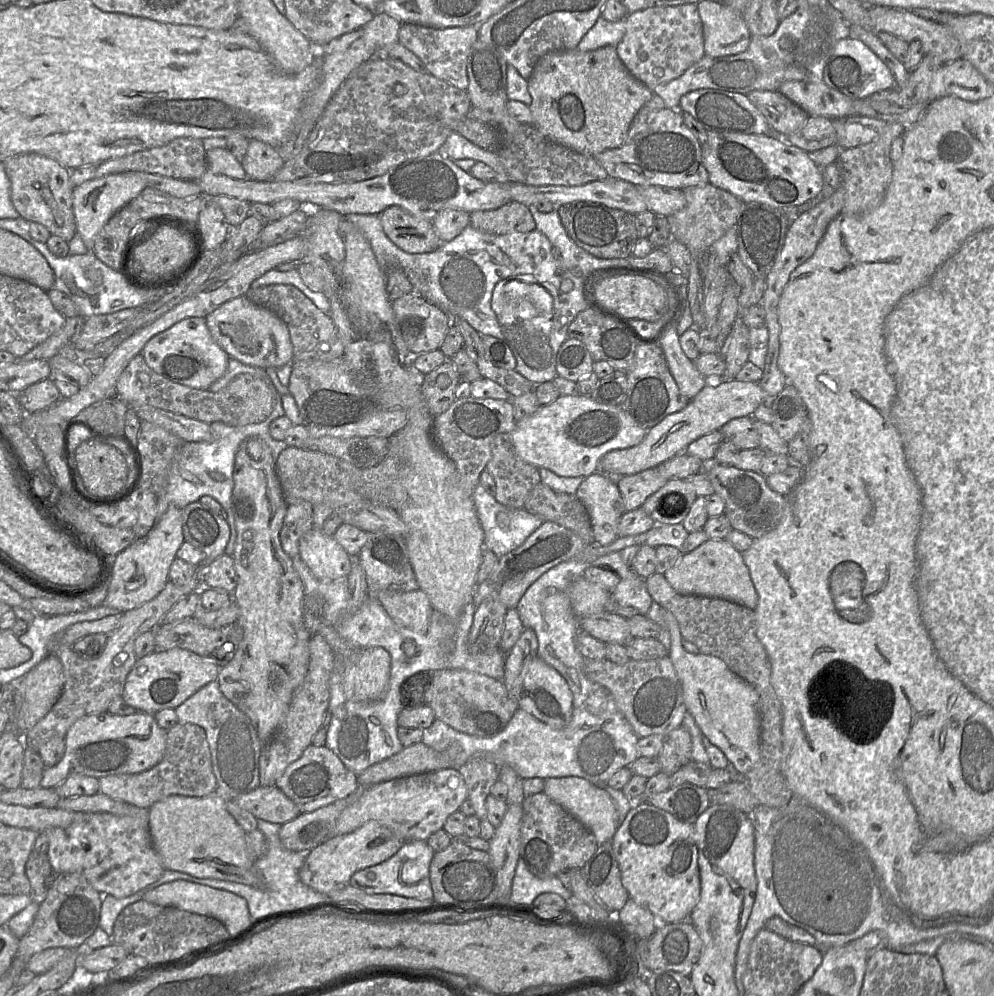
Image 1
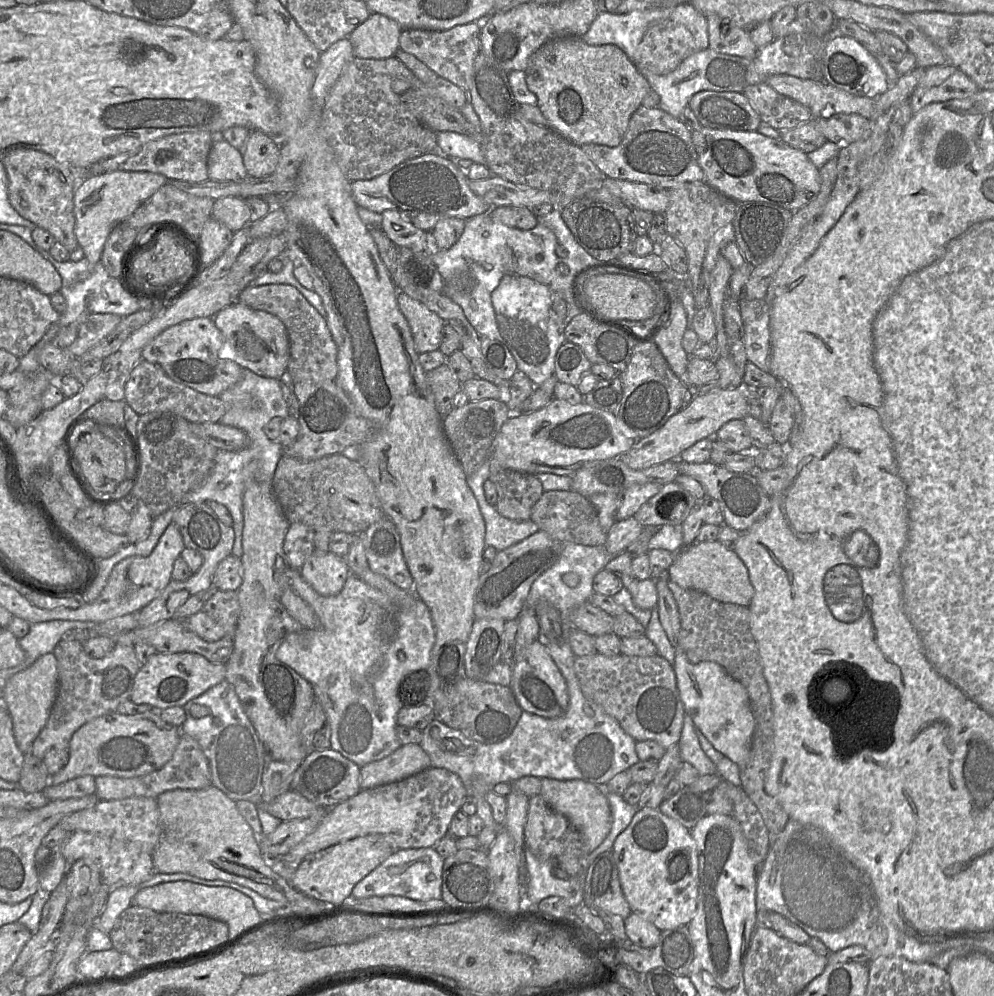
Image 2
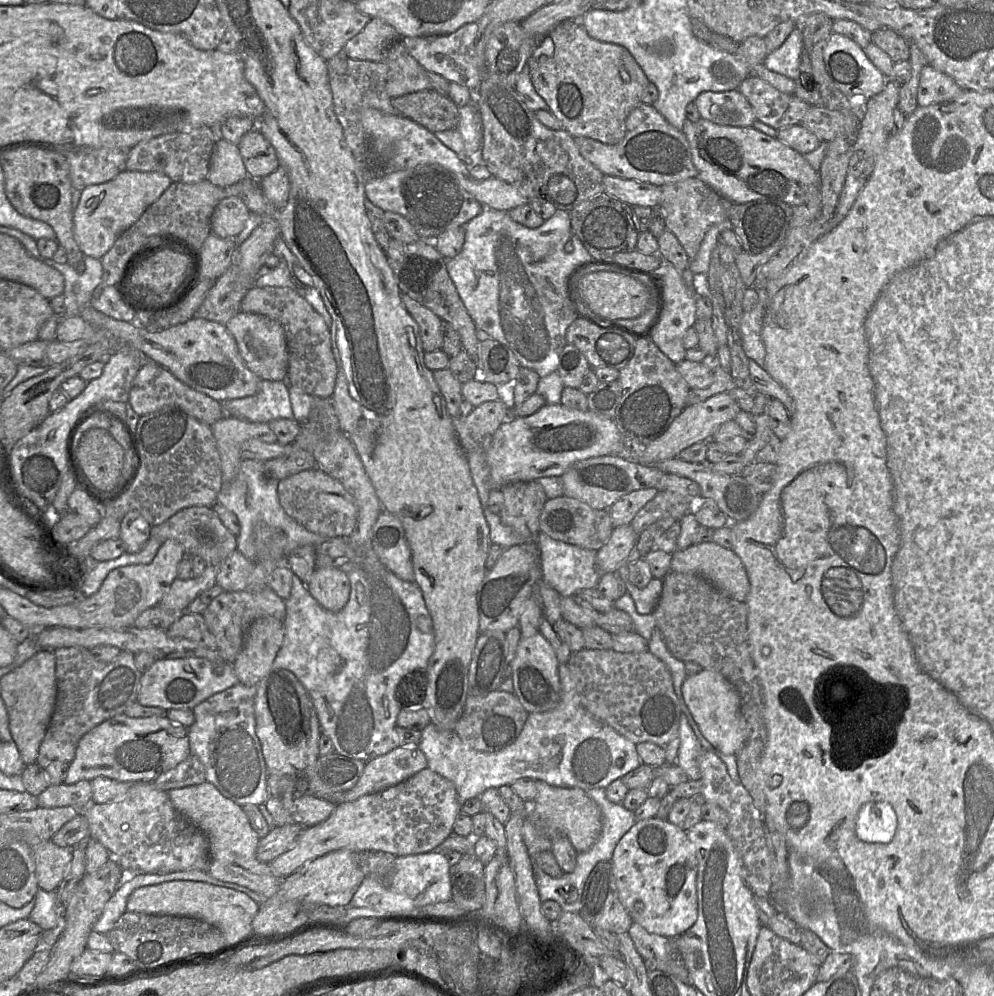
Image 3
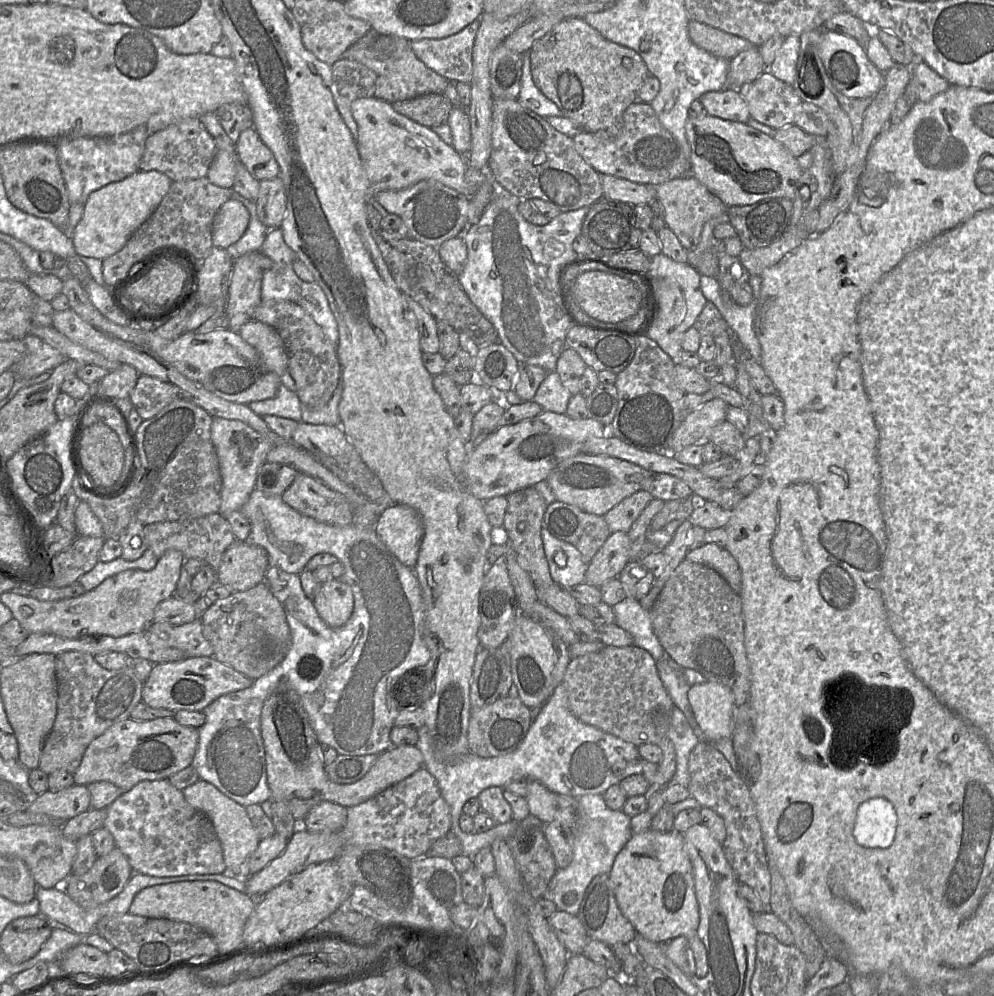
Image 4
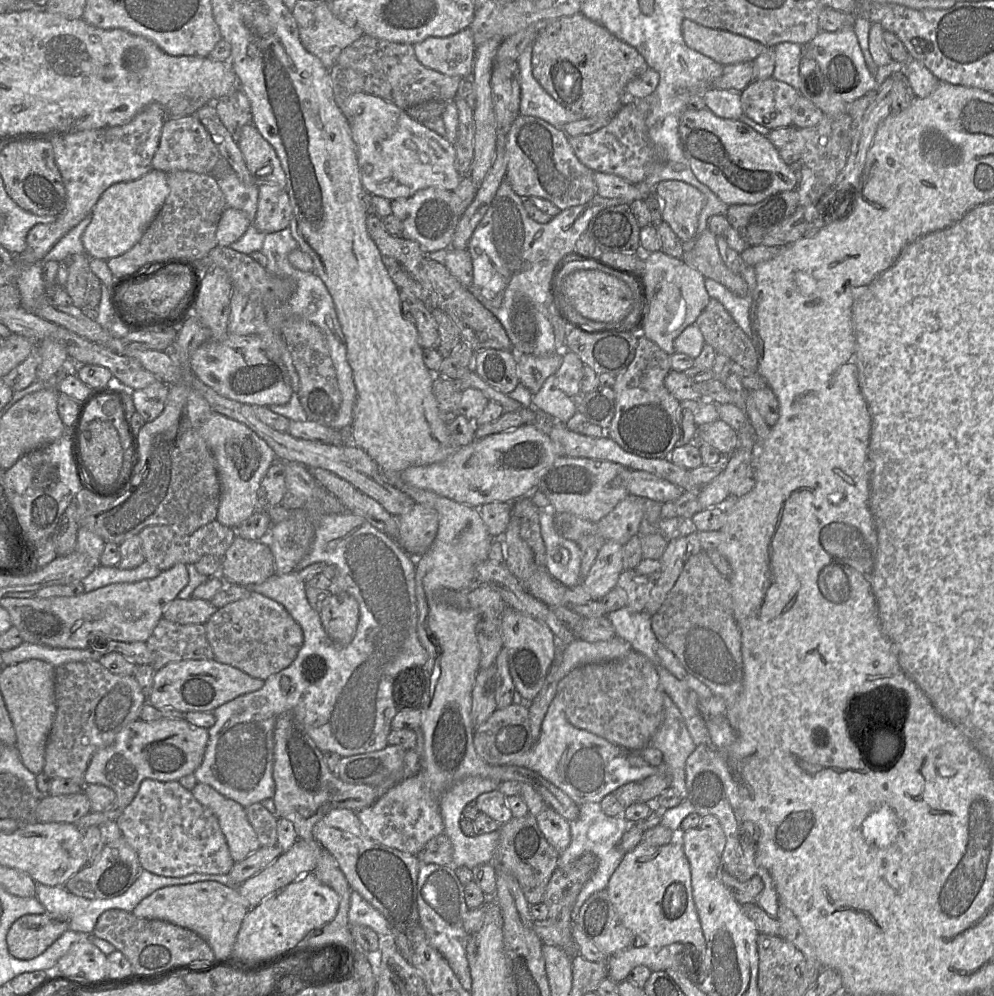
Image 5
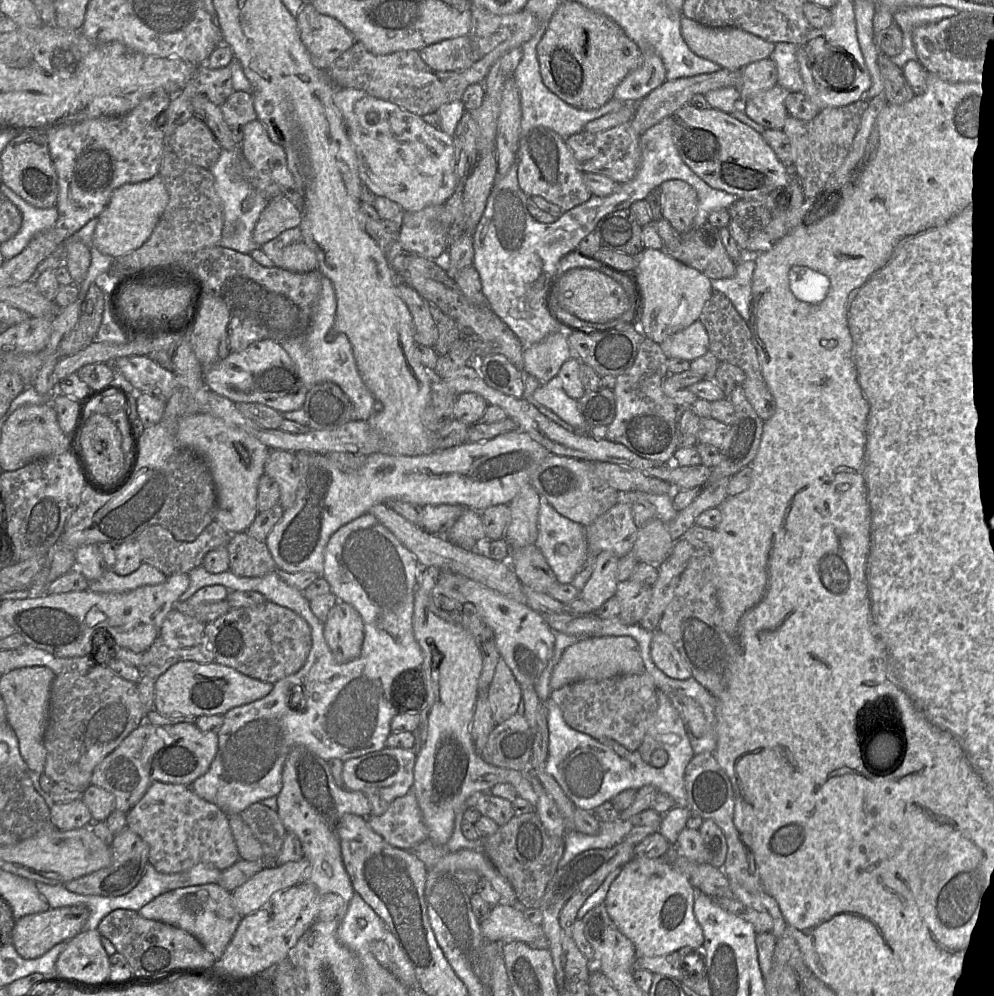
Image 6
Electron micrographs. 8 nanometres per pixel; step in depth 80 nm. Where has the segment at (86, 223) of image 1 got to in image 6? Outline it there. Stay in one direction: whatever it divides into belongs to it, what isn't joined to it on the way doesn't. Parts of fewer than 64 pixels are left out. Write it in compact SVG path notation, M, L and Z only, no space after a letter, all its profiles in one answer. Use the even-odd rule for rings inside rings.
M159 174L133 184L124 184L113 191L108 204L97 217L91 246L102 254L119 258L141 247L159 222L169 200L168 191Z

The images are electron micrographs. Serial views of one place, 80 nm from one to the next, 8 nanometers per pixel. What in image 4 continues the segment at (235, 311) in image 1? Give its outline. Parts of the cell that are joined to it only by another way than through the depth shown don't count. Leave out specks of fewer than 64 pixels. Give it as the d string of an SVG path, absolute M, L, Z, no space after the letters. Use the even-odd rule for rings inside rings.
M251 319L242 325L238 333L260 355L264 366L282 376L287 370L288 357L279 333L270 325Z

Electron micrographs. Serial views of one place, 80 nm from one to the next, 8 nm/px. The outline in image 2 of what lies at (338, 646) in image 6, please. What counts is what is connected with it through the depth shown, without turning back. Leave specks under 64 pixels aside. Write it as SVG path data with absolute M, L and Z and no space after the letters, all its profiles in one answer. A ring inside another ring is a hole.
M316 550L305 561L300 569L304 580L319 594L332 596L344 587L350 575L350 568L344 557L331 551Z

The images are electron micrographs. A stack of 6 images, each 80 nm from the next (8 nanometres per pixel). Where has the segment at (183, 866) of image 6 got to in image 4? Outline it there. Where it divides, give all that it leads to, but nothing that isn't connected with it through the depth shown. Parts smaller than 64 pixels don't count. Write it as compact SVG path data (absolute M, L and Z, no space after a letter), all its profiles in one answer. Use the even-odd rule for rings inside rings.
M168 779L143 780L133 786L130 790L123 792L107 808L107 817L103 827L108 829L114 837L115 847L127 858L134 873L150 875L153 877L173 877L182 875L210 875L222 874L226 870L221 843L217 837L214 826L210 819L199 810L192 807L183 795L182 790L173 786Z

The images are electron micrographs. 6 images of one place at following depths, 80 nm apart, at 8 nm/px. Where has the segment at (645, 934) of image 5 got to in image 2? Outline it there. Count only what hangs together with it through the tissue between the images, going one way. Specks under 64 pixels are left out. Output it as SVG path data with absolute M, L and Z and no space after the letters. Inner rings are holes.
M659 808L637 810L631 823L614 841L612 853L618 868L621 888L631 913L651 922L660 931L688 925L697 907L698 858L697 845L691 830L663 814Z

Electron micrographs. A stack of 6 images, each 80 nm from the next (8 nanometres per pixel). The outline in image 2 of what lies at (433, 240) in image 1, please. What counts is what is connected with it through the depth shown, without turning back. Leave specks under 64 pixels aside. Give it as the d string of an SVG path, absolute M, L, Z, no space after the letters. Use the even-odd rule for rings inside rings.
M385 210L381 214L381 229L398 248L409 248L416 253L427 252L432 248L430 233L415 227L400 212Z

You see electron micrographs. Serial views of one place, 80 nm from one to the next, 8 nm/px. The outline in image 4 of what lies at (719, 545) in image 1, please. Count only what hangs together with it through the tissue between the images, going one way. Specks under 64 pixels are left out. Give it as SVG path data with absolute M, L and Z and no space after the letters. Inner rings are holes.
M704 544L701 547L687 552L687 561L704 565L716 571L731 589L739 594L741 590L741 572L733 556L715 544Z

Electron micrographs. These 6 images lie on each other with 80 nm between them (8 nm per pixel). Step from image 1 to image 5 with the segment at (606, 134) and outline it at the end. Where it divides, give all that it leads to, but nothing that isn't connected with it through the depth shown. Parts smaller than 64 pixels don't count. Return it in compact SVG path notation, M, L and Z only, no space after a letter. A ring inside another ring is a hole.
M582 13L549 22L534 40L534 78L561 106L582 119L612 119L627 101L627 84L649 67L634 47Z

